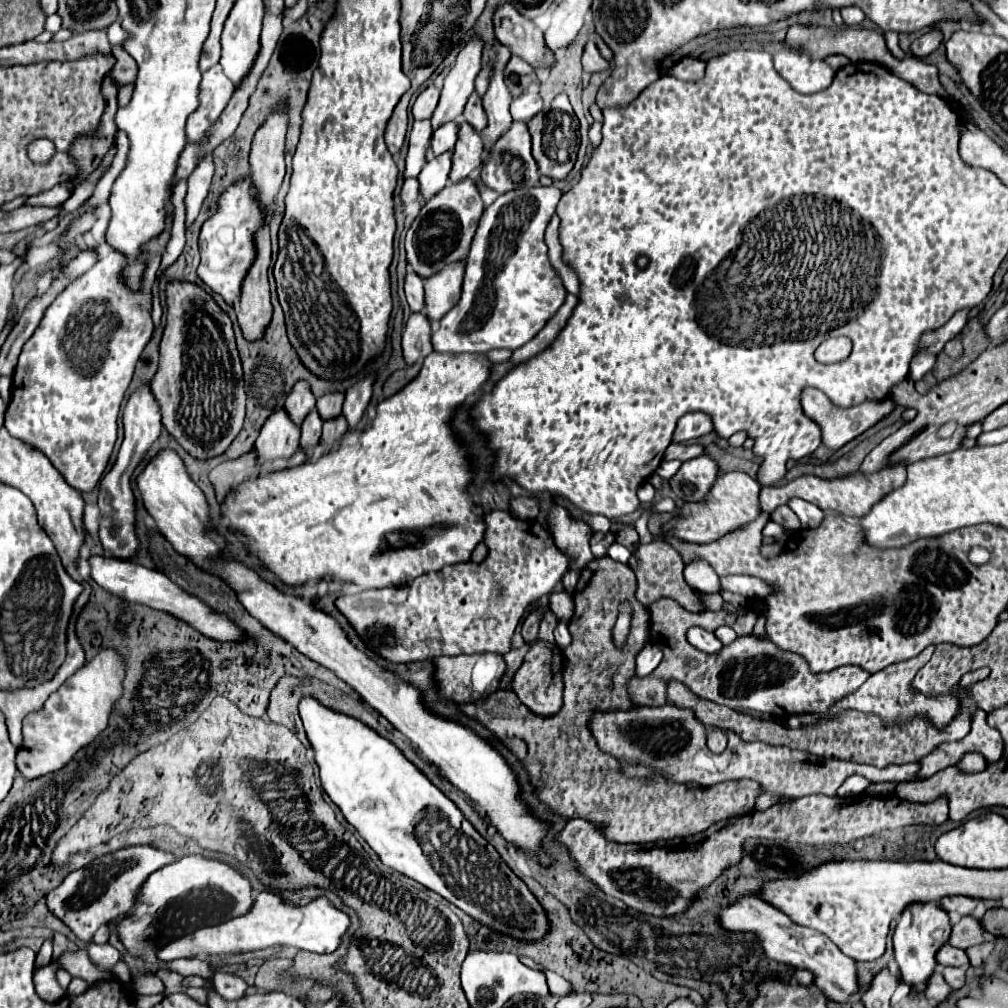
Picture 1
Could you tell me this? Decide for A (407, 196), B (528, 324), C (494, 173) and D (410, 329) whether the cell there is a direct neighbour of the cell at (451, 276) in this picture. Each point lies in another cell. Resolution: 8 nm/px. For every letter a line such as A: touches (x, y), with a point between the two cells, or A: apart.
A: apart
B: touches (460, 292)
C: apart
D: touches (429, 318)

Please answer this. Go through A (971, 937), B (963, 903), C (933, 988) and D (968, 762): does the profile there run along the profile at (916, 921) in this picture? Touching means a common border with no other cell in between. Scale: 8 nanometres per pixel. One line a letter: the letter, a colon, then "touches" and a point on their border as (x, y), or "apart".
A: touches (949, 934)
B: touches (942, 908)
C: touches (931, 974)
D: apart

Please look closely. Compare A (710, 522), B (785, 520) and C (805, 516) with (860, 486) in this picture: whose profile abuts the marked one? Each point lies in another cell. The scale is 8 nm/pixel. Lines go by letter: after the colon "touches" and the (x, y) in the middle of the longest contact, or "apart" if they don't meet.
A: touches (759, 500)
B: touches (778, 506)
C: touches (805, 501)

